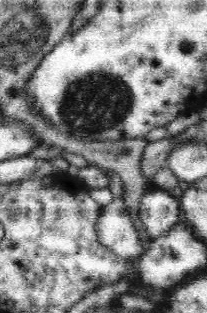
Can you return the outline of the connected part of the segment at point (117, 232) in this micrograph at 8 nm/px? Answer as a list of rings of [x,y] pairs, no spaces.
[[[111,206],[101,213],[98,221],[97,230],[100,242],[107,249],[125,259],[142,255],[143,241],[126,210]]]

